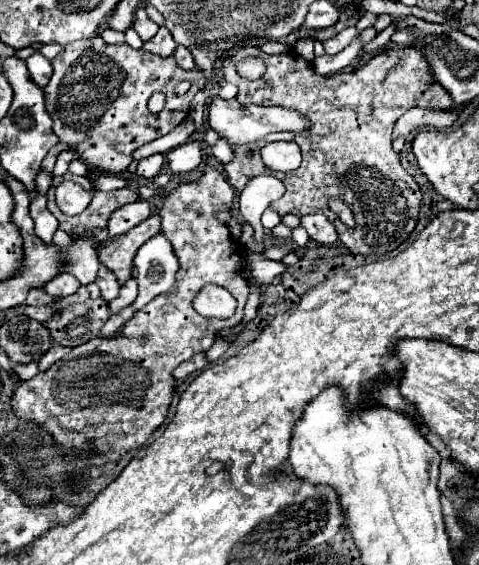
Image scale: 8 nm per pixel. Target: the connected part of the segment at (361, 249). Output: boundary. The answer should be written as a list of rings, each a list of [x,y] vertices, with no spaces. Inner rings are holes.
[[[395,47],[395,49],[385,49],[377,55],[373,55],[361,69],[351,71],[351,73],[333,73],[327,77],[319,77],[313,73],[313,65],[309,61],[305,61],[299,55],[265,55],[263,53],[263,61],[267,71],[265,73],[289,73],[283,79],[257,79],[257,81],[249,81],[245,85],[245,93],[247,93],[247,103],[255,103],[255,105],[280,105],[283,108],[294,109],[300,111],[307,118],[307,129],[301,133],[278,132],[268,135],[263,139],[243,145],[243,147],[233,150],[233,163],[225,165],[227,171],[227,179],[229,183],[241,191],[245,189],[245,185],[261,175],[261,173],[269,173],[263,163],[261,163],[260,151],[267,143],[274,141],[295,141],[301,149],[303,155],[303,163],[299,165],[297,171],[291,173],[271,173],[277,179],[283,181],[285,185],[285,195],[277,201],[271,203],[271,209],[277,211],[279,215],[287,215],[293,213],[297,217],[309,215],[309,213],[321,213],[325,215],[337,229],[339,235],[339,243],[345,245],[351,253],[359,253],[359,255],[385,255],[393,249],[397,249],[407,237],[409,233],[415,229],[417,225],[417,215],[419,215],[419,205],[421,205],[421,189],[415,183],[415,179],[401,167],[397,153],[391,149],[391,131],[393,131],[393,123],[409,109],[409,107],[427,107],[427,109],[451,109],[455,103],[447,103],[449,93],[437,85],[433,81],[433,77],[429,75],[427,69],[427,61],[423,59],[421,51],[413,49],[413,47]],[[341,197],[351,211],[355,211],[355,229],[343,227],[343,223],[339,223],[337,215],[329,209],[329,201]]]

